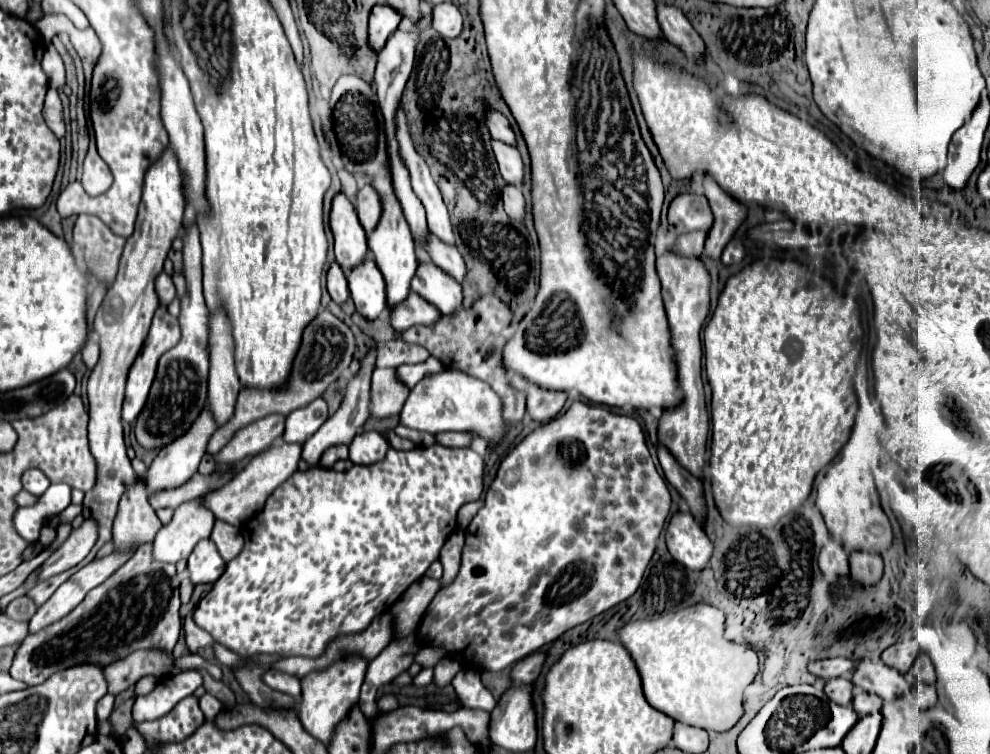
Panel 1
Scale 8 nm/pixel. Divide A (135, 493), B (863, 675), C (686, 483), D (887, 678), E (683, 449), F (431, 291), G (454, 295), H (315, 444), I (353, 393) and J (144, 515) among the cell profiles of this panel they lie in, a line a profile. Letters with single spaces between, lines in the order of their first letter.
A J
B D
C
E
F G
H I

